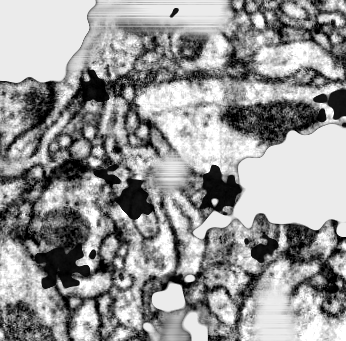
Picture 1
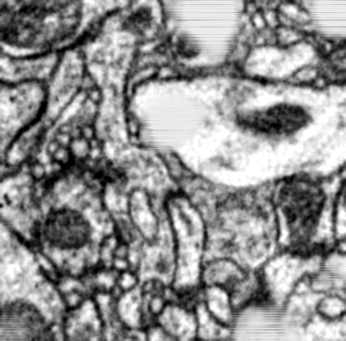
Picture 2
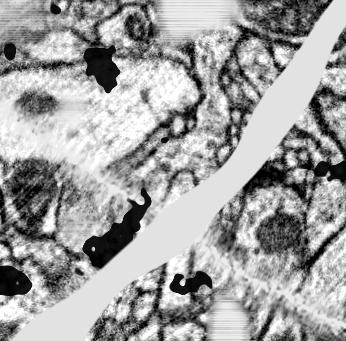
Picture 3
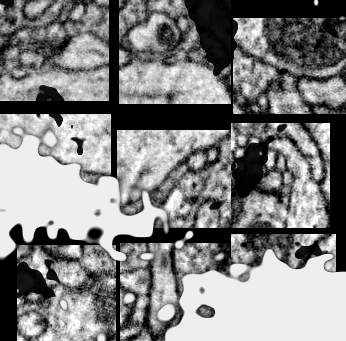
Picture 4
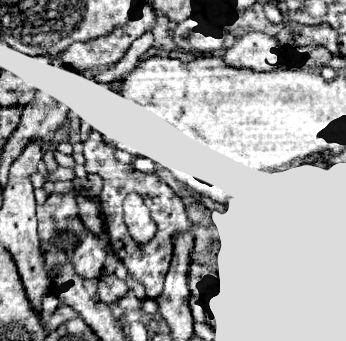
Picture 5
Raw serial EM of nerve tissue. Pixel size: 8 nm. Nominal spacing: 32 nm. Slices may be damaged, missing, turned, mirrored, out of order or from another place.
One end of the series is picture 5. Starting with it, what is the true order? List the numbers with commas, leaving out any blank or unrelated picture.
5, 4, 3, 2, 1

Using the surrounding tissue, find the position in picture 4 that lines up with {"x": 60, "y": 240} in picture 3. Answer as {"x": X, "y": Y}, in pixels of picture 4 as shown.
{"x": 88, "y": 268}

